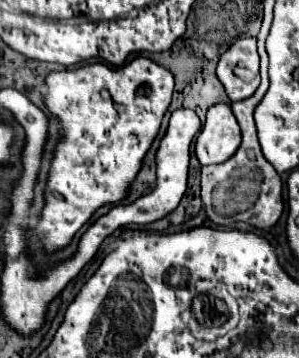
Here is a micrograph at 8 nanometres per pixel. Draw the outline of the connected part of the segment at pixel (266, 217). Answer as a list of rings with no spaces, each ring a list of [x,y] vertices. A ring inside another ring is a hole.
[[[261,48],[261,86],[255,92],[255,98],[241,100],[241,102],[231,102],[231,110],[241,126],[243,132],[243,142],[239,150],[225,160],[223,164],[213,164],[213,166],[203,166],[201,168],[201,198],[207,208],[207,216],[219,224],[219,226],[233,226],[233,222],[249,222],[257,228],[271,228],[281,212],[283,212],[283,182],[277,170],[265,160],[261,154],[261,146],[257,140],[257,128],[253,120],[253,104],[259,104],[259,100],[265,96],[265,86],[267,86],[267,72],[265,72],[265,62],[267,62],[267,52]]]

